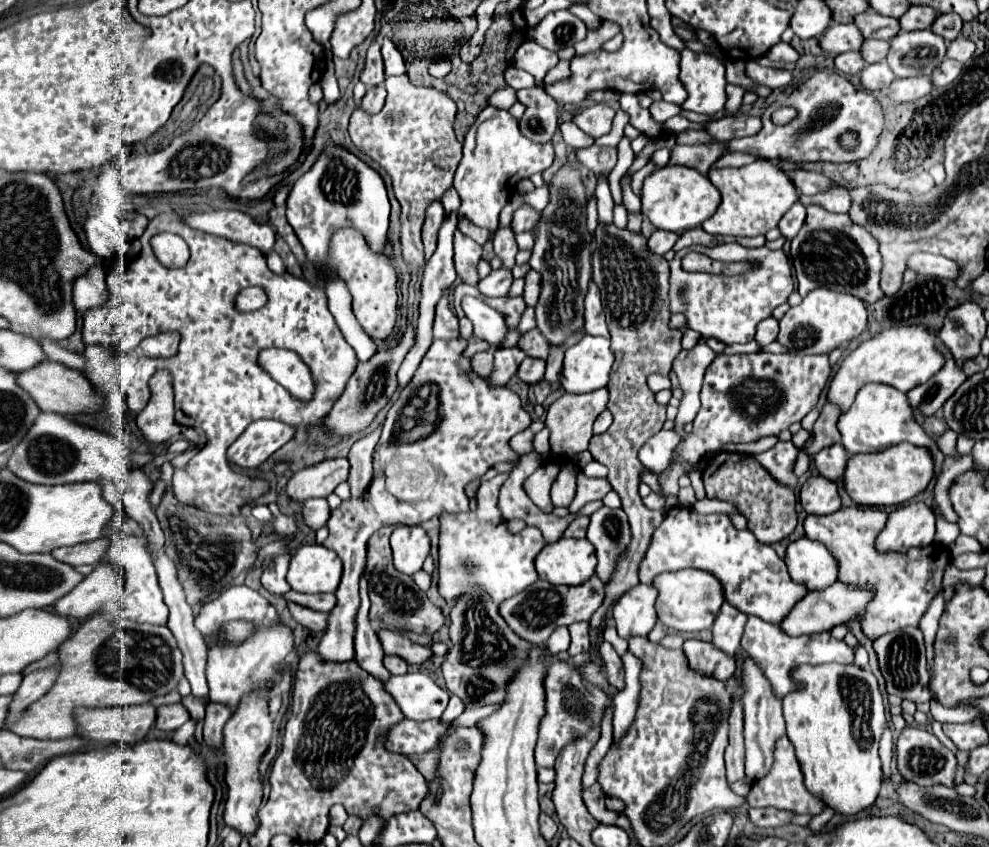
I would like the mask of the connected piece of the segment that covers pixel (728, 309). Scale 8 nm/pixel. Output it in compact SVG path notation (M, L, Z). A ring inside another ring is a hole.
M737 242L721 244L721 246L689 246L679 252L675 252L675 258L669 262L671 266L671 276L669 276L669 304L671 304L671 314L685 314L687 318L687 328L699 332L703 338L717 338L723 344L735 344L735 342L749 342L755 336L755 326L763 320L769 318L773 308L777 308L781 302L787 302L789 294L795 290L793 276L791 276L791 264L789 258L785 256L783 250L769 250L767 246L763 248L745 248ZM689 252L701 252L713 260L721 262L737 262L737 260L759 260L761 266L757 270L739 274L739 276L725 276L725 274L707 274L707 272L687 272L681 266L681 260Z

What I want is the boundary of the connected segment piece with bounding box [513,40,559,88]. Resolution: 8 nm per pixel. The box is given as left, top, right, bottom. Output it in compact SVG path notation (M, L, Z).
M529 40L523 42L517 48L515 56L513 56L513 66L533 74L537 86L541 86L541 88L545 88L545 80L543 78L545 78L547 70L551 70L557 62L559 62L559 58L557 58L555 52L543 48L539 44L535 44L535 42L529 42Z

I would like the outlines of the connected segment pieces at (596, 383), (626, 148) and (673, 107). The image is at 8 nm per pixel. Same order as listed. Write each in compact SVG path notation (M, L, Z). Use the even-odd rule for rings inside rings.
M583 336L579 344L571 346L565 352L563 370L561 370L561 386L565 392L591 392L603 388L609 380L613 364L613 352L609 348L609 340Z
M624 136L618 144L617 163L609 175L609 186L615 204L622 204L620 180L632 165L634 158L635 153L631 148L631 142Z
M657 100L651 104L649 108L651 116L657 120L657 122L665 122L667 118L671 116L677 116L681 112L681 108L677 104L671 104L671 102L663 102L663 100Z

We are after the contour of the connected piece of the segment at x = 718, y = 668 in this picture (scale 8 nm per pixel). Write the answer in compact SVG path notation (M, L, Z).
M685 640L683 652L689 660L691 670L695 670L695 672L701 672L705 676L711 676L711 678L723 680L723 682L733 676L735 658L719 652L711 642Z

